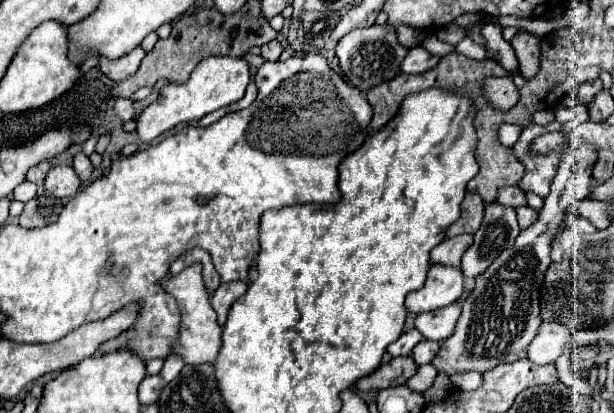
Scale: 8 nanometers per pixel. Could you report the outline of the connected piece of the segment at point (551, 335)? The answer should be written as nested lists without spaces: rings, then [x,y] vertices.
[[[543,322],[539,326],[539,334],[527,348],[527,358],[533,364],[553,364],[565,348],[571,348],[571,342],[573,336],[569,328],[557,322]]]

